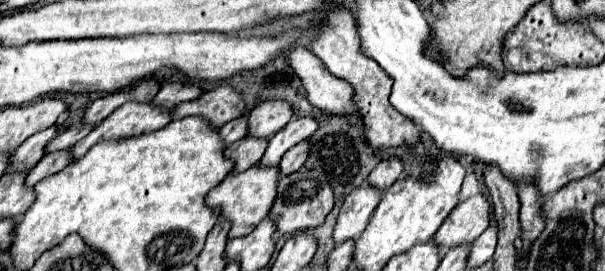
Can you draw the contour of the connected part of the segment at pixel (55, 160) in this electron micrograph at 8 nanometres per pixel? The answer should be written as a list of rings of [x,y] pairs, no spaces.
[[[59,150],[59,152],[49,152],[47,156],[43,156],[43,160],[29,172],[27,176],[27,184],[35,186],[39,180],[47,178],[49,174],[55,174],[59,170],[63,170],[65,166],[69,166],[73,162],[69,150]]]

